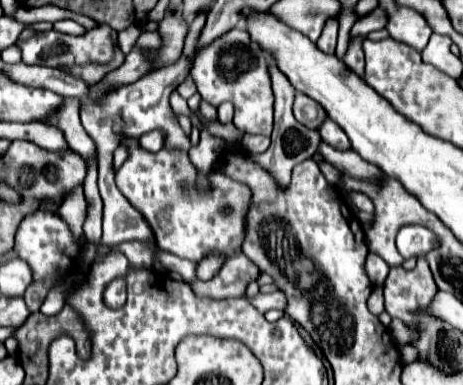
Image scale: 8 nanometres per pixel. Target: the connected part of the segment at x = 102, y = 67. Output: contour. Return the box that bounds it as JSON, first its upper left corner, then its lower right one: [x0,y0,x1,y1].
[18,23,124,83]

